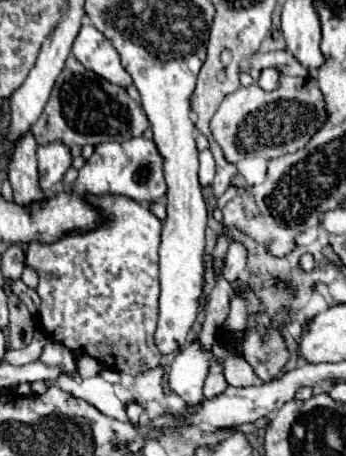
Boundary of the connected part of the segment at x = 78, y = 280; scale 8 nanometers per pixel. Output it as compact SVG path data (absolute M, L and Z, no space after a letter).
M90 196L90 202L96 204L102 212L104 212L104 224L92 232L86 234L68 234L66 238L54 242L54 244L30 244L28 252L26 252L26 266L34 268L38 272L40 284L36 288L42 304L38 308L40 314L40 324L44 326L44 332L48 334L48 338L62 342L66 348L70 348L72 352L82 352L82 354L90 354L96 360L104 360L102 364L110 370L122 372L122 374L130 374L130 376L138 376L144 374L156 366L160 366L160 358L162 354L158 352L156 344L154 344L154 332L156 332L156 320L158 320L158 246L160 246L160 234L162 234L162 220L158 220L152 210L146 204L138 204L130 198L124 196L102 196L102 198L94 198Z

